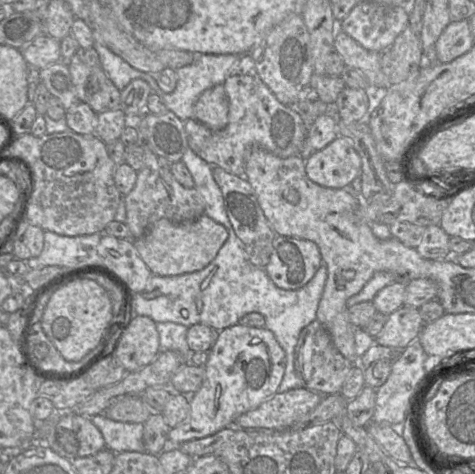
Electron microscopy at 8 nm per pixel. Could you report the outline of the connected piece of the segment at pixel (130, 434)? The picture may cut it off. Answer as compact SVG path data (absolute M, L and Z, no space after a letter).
M104 414L92 416L92 423L100 430L106 448L112 452L145 452L143 443L143 423L114 421Z

